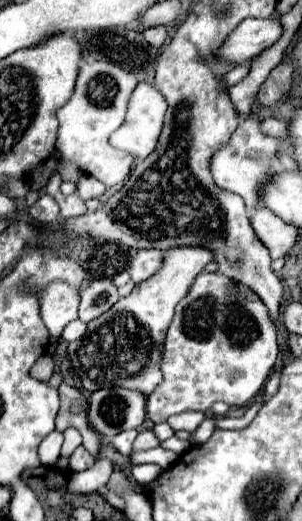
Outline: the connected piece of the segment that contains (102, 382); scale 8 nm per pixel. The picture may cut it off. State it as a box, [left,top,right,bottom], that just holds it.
[67,246,213,396]

